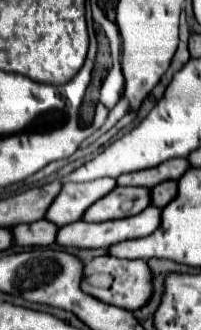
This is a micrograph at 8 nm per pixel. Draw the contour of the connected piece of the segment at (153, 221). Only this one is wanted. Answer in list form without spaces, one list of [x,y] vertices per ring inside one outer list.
[[[148,206],[140,214],[122,220],[108,220],[100,224],[88,222],[72,222],[58,230],[56,244],[58,246],[72,246],[72,248],[108,248],[110,244],[142,238],[152,234],[160,224],[160,208]]]

